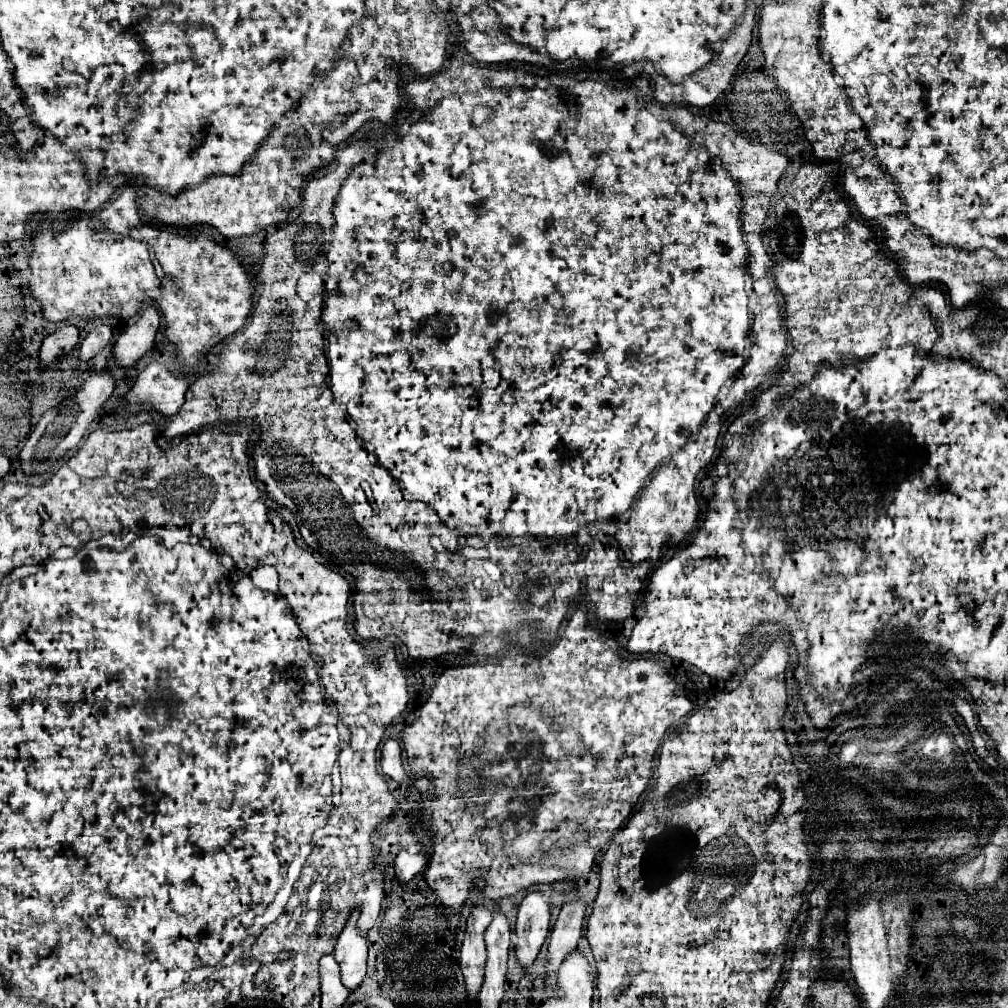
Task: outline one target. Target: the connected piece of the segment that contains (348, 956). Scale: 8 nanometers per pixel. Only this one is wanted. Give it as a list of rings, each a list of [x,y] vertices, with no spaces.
[[[355,911],[349,923],[345,925],[333,951],[333,957],[341,967],[341,981],[349,991],[357,989],[363,983],[367,967],[367,939],[355,929],[357,915],[359,911]]]

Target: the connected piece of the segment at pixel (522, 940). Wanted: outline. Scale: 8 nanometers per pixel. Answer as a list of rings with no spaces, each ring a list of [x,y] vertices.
[[[531,891],[519,905],[517,925],[515,925],[515,955],[521,967],[531,967],[547,933],[549,933],[549,903],[543,891]]]

